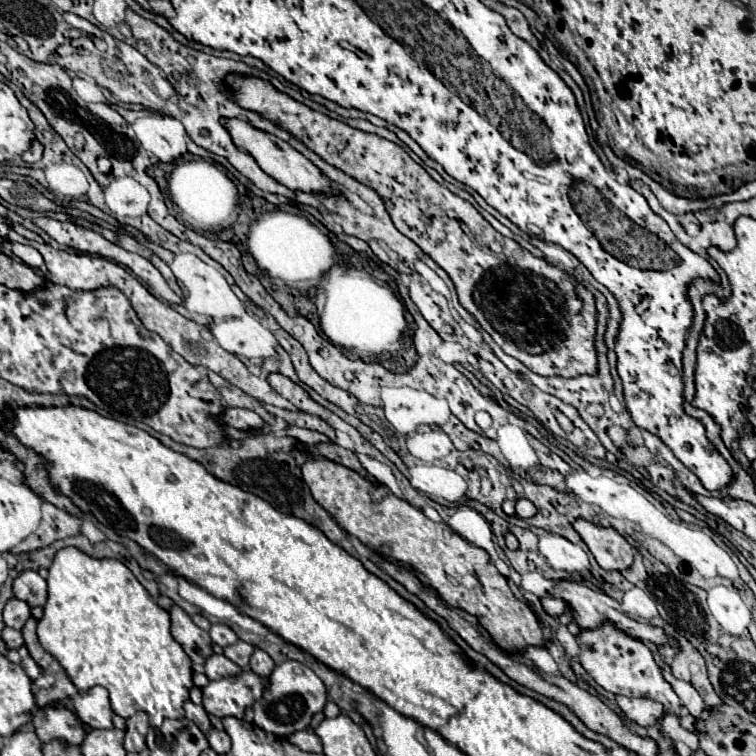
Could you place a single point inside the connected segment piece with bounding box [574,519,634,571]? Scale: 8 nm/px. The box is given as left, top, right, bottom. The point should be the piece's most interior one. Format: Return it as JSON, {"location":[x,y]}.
{"location":[613,553]}

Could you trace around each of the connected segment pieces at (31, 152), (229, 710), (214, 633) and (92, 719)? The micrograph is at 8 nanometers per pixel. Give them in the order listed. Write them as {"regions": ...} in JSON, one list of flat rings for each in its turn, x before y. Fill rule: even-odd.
{"regions":[[[34,139,32,145,30,145,30,149,22,153,22,161,26,161,26,163,36,163,36,161,40,161,40,157,42,157,42,145,40,145,40,141]],[[242,671,234,679,210,681,202,689,202,707,206,713,216,717,236,717,242,719,244,707,250,707,256,699,262,697,268,679,260,679,252,671]],[[222,623,212,625,210,637,212,637,212,641,214,641,216,645,220,645,220,647,228,647,228,645,232,645,232,643,238,641,238,635,236,635,228,625,222,625]],[[92,687,90,691,78,693,74,697,74,711,80,721,92,729,114,729,114,713,104,687]]]}

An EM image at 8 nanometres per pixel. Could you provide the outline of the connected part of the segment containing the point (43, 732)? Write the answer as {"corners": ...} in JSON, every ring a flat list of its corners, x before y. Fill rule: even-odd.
{"corners":[[48,707,44,711,38,711,34,725,36,725,36,735,38,739,42,739,42,743,50,739,60,739,70,745,80,745,82,739,86,737,80,721,68,709]]}

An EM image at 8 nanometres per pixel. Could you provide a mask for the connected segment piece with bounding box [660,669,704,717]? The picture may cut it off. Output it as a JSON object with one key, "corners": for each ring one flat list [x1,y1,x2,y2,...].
{"corners":[[660,669,660,671,662,671,662,677,664,677,664,679,670,683,670,687,674,689,674,693,682,699,684,707,686,707,694,717,698,717,698,715,704,711,704,701,702,701,702,697,700,697,700,693,698,693,690,683,676,679,668,669]]}

